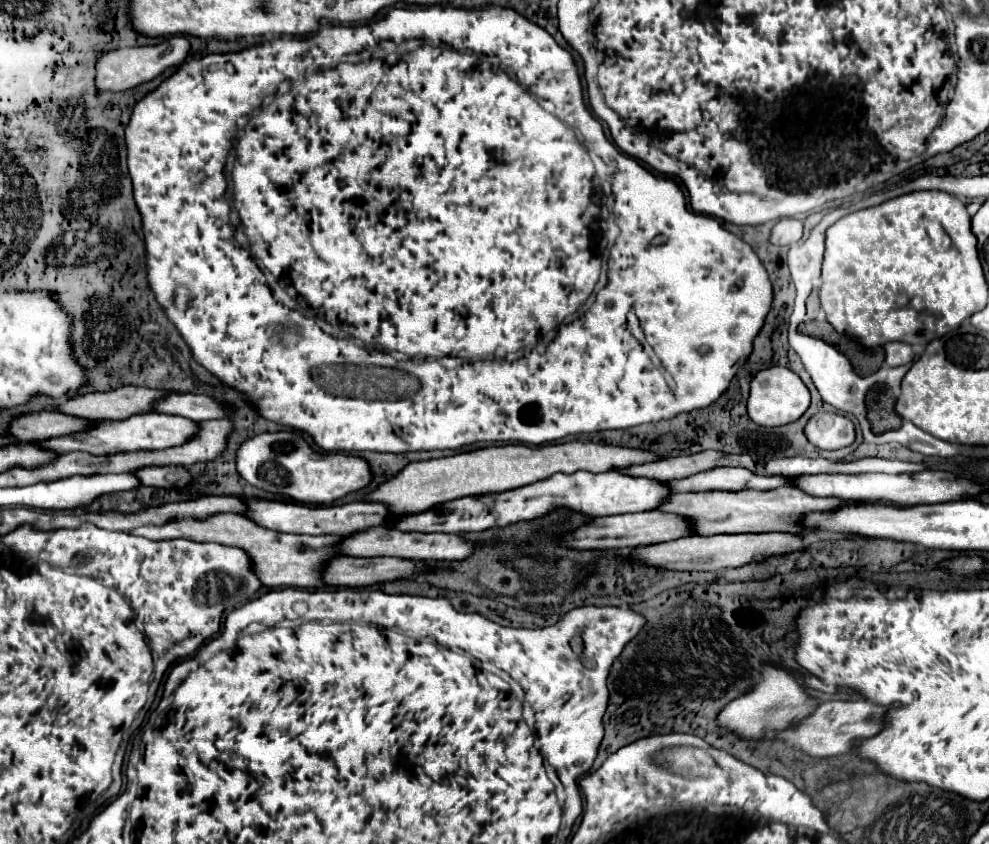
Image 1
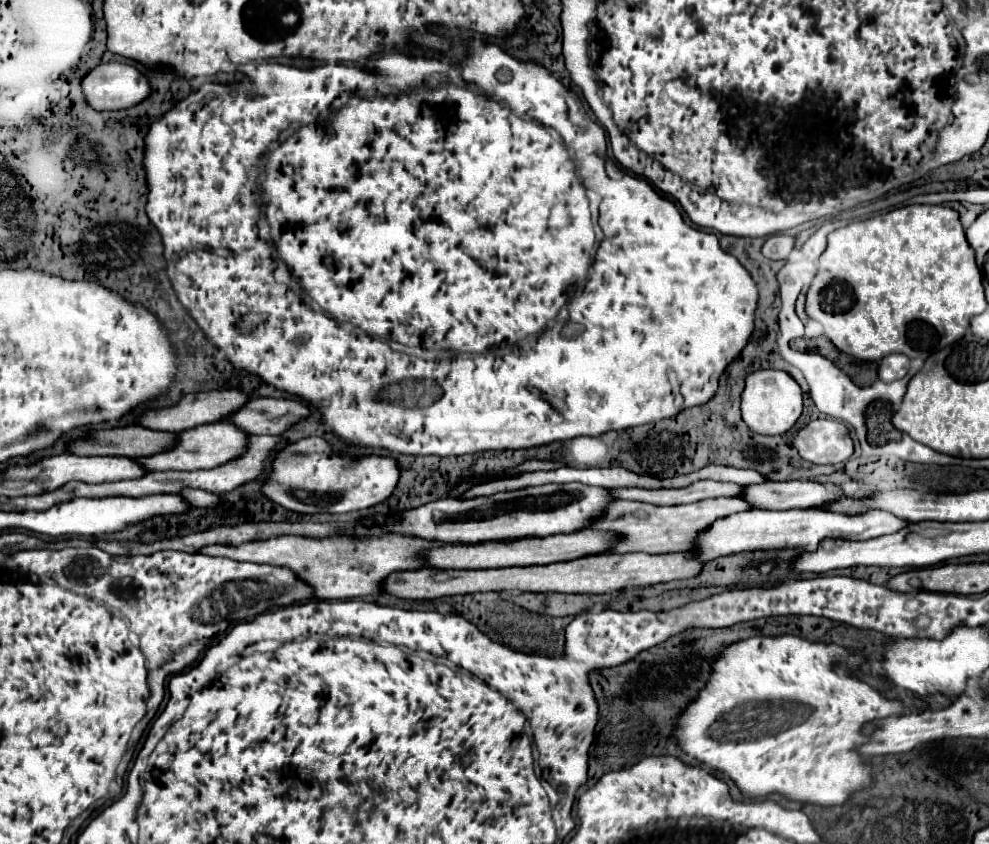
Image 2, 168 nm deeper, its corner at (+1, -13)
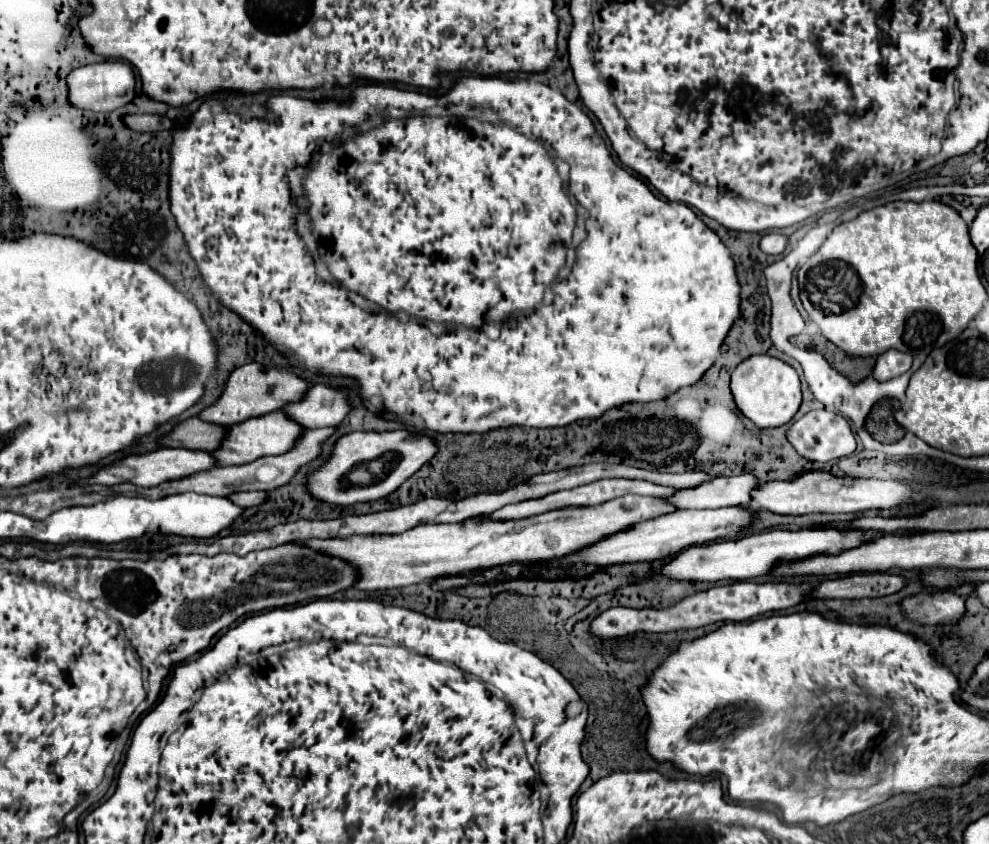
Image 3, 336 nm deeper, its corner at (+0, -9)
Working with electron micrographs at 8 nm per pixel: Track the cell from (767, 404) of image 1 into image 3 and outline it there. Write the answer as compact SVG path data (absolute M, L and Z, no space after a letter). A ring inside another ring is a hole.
M756 354L740 362L732 372L730 390L740 412L746 414L746 418L750 418L760 428L776 428L790 422L802 402L800 378L796 370L784 360L768 354Z

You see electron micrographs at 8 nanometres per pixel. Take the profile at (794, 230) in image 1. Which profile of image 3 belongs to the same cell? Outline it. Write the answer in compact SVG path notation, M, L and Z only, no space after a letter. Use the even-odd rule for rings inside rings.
M770 232L770 234L764 234L762 240L760 240L760 248L764 254L782 254L784 248L788 244L788 238L782 236L782 234L776 234L776 232Z

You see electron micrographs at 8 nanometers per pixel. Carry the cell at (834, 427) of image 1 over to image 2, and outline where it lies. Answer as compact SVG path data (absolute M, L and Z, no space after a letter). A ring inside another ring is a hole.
M813 420L793 438L803 460L815 464L841 462L841 452L853 452L853 442L845 424L835 420Z

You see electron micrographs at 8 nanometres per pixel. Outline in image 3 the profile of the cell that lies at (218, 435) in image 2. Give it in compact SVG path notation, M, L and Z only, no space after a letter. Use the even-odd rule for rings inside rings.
M272 412L272 414L260 416L260 418L252 418L248 422L242 422L240 426L232 426L232 438L228 438L228 442L224 442L224 446L220 446L220 450L216 450L212 454L216 454L216 460L220 462L220 466L248 464L248 462L254 462L262 456L286 454L302 438L304 430L306 428L300 426L298 422L294 422L288 414Z

